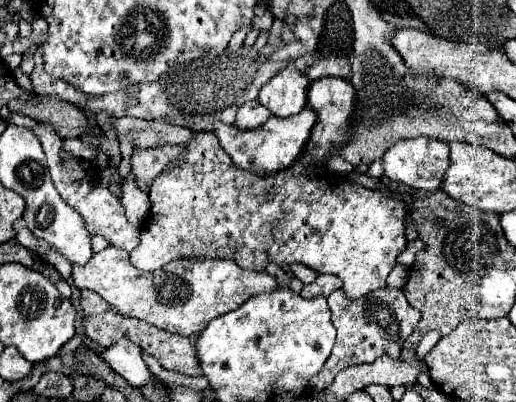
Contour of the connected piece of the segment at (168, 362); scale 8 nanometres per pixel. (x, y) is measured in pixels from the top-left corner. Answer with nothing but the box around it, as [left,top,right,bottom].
[80,290,202,376]

